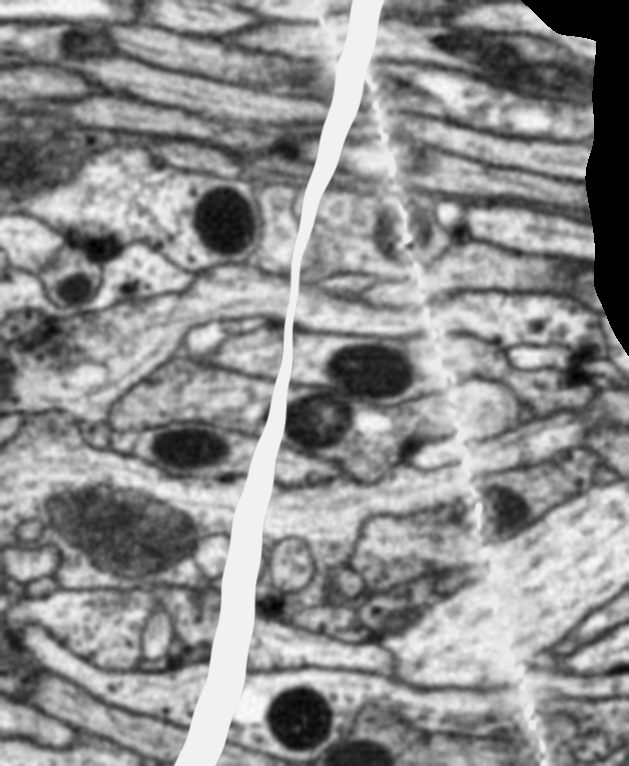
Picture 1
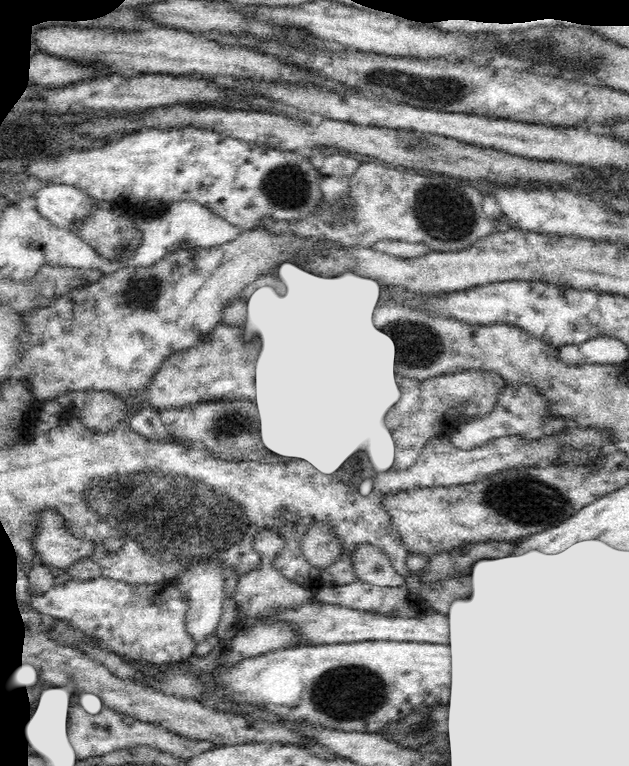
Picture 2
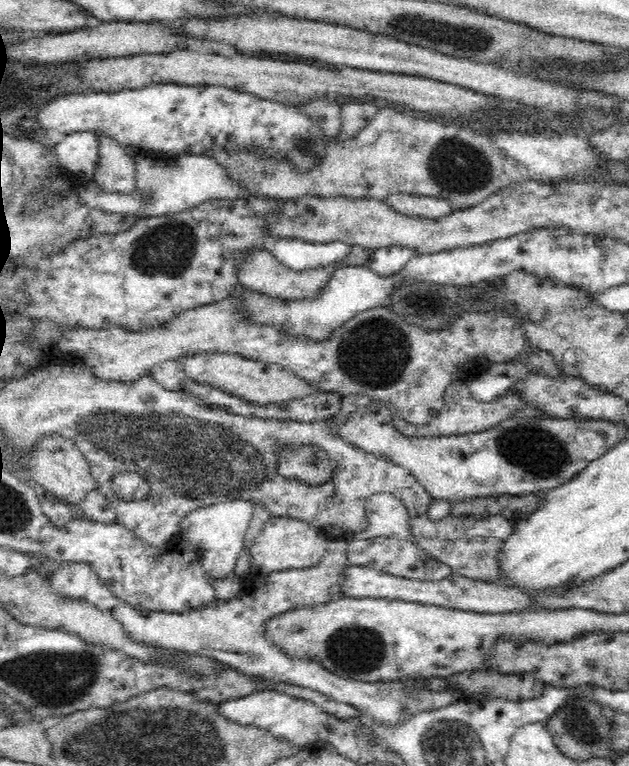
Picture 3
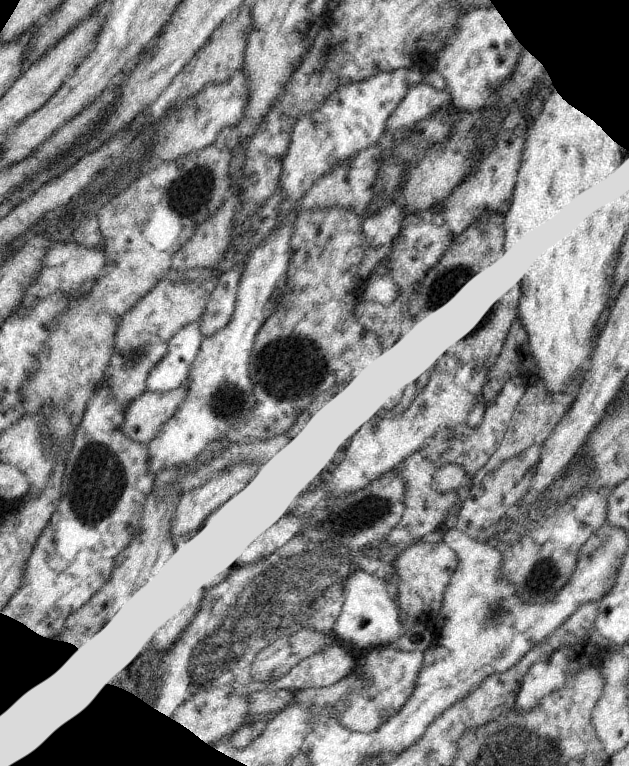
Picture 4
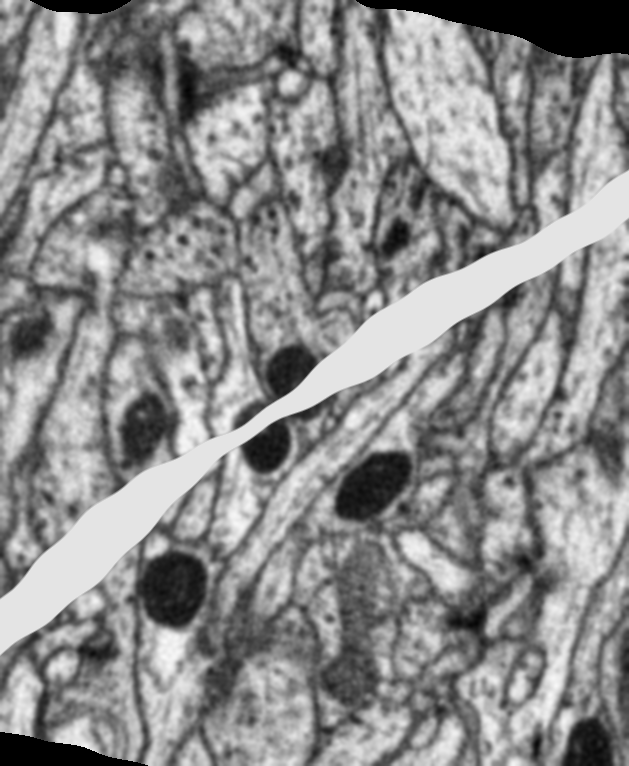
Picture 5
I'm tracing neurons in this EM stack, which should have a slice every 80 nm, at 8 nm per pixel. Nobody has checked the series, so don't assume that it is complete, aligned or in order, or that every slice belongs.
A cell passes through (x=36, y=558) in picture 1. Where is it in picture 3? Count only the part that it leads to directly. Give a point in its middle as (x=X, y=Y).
(x=58, y=468)

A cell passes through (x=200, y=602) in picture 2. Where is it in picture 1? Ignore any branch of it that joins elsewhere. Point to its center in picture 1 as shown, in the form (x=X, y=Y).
(x=157, y=637)

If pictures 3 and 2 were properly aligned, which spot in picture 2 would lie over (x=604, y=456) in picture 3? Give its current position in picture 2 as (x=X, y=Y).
(x=594, y=501)

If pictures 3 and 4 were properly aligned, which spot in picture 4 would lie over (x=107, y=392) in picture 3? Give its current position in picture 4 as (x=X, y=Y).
(x=187, y=630)

